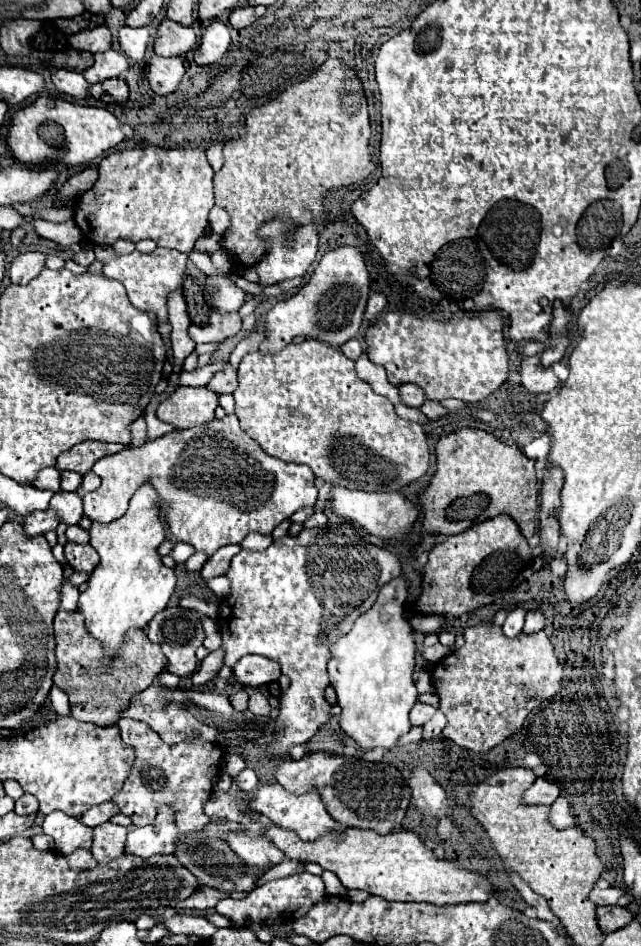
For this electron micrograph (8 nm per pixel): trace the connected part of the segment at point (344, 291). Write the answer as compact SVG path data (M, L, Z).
M339 247L321 257L309 283L305 283L289 299L277 301L265 315L261 353L277 353L291 343L293 337L305 337L323 341L333 347L341 347L353 339L361 327L363 311L369 299L369 273L363 255L357 247Z

